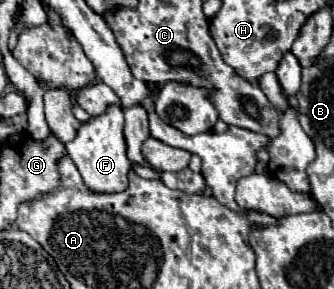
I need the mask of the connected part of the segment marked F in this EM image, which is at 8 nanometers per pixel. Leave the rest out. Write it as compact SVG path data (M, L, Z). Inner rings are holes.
M110 106L106 114L84 122L76 138L66 142L68 156L82 174L84 184L96 194L114 194L114 192L124 192L128 188L128 170L132 164L126 158L126 142L122 126L124 126L122 108Z

